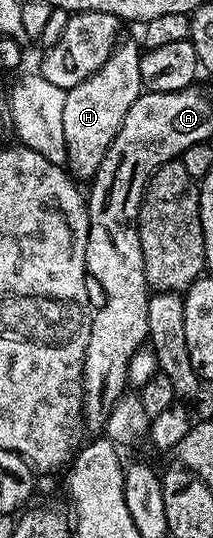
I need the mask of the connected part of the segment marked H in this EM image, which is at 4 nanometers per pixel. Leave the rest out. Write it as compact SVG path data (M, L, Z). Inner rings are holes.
M122 39L111 54L111 58L107 58L107 62L103 62L103 66L99 66L95 74L91 74L83 82L79 82L79 86L68 89L65 93L63 102L63 142L67 146L65 164L78 181L92 181L115 134L119 134L119 126L123 126L123 118L127 118L127 110L131 110L131 106L142 94L139 62L143 52L138 41L133 40Z

